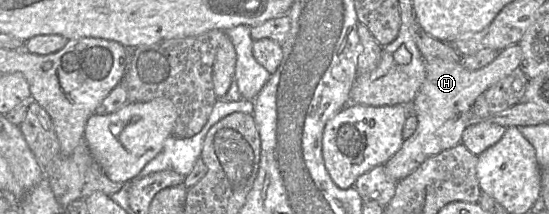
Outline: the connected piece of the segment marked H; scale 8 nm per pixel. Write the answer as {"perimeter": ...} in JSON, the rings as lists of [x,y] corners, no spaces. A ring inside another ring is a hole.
{"perimeter":[[[519,44],[506,47],[498,53],[490,64],[476,71],[467,70],[462,63],[441,59],[425,59],[426,77],[409,108],[409,113],[414,114],[418,120],[417,128],[412,136],[404,140],[401,148],[384,164],[386,173],[398,182],[415,171],[427,158],[461,143],[463,131],[471,124],[472,106],[477,97],[510,75],[515,69],[522,67],[522,64],[523,54]]]}

